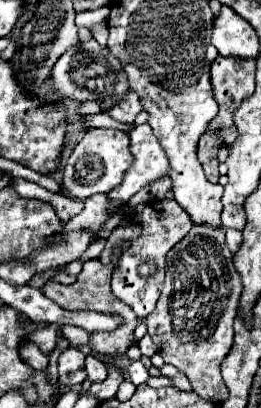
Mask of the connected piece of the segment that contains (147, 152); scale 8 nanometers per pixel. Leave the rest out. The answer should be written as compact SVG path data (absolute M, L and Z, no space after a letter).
M149 124L133 128L129 150L135 160L125 172L123 182L111 194L107 194L109 210L115 210L119 204L127 204L129 198L137 194L145 184L157 182L167 174L167 156Z

